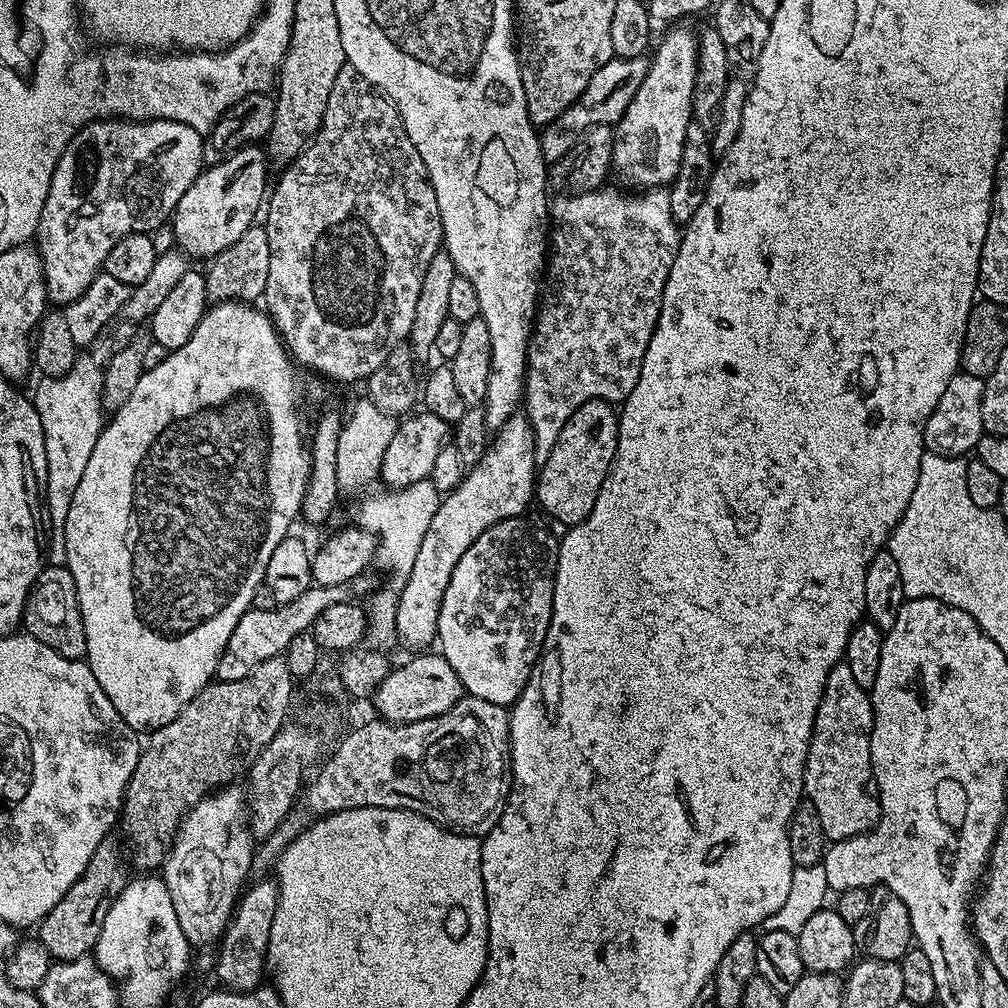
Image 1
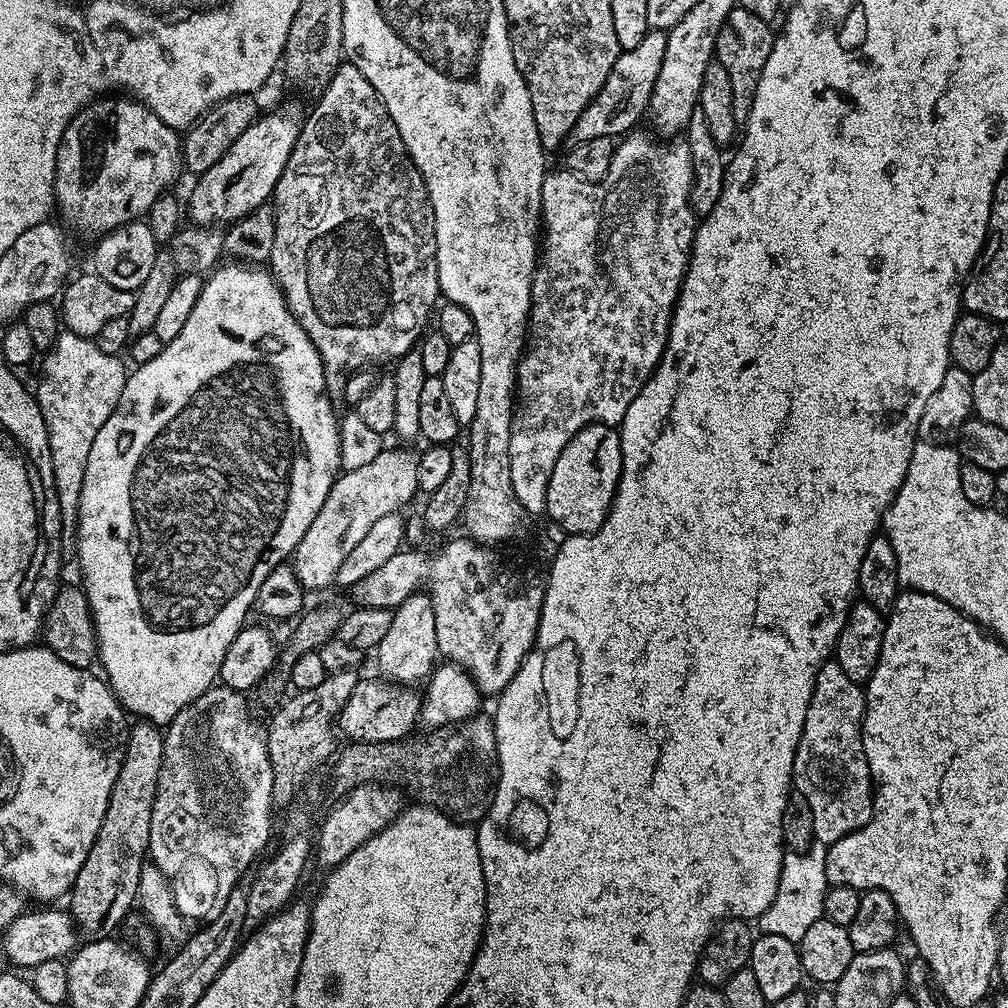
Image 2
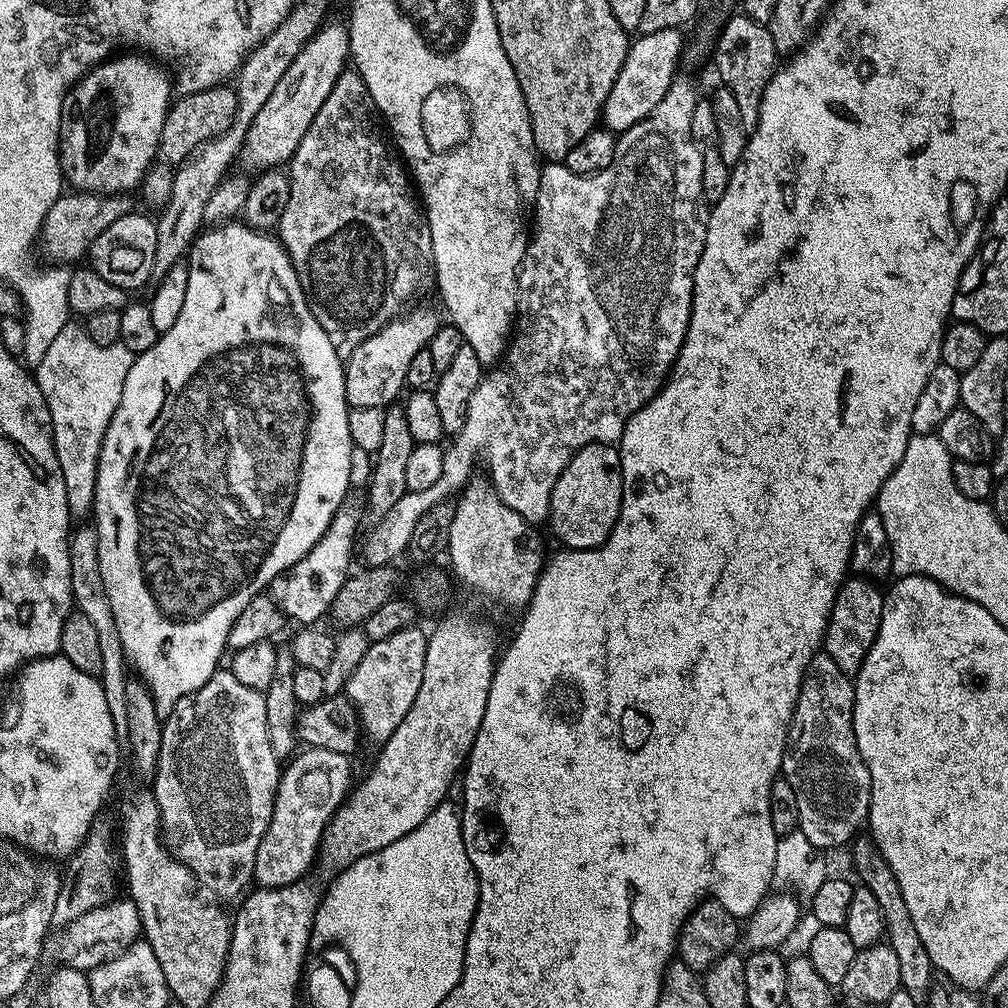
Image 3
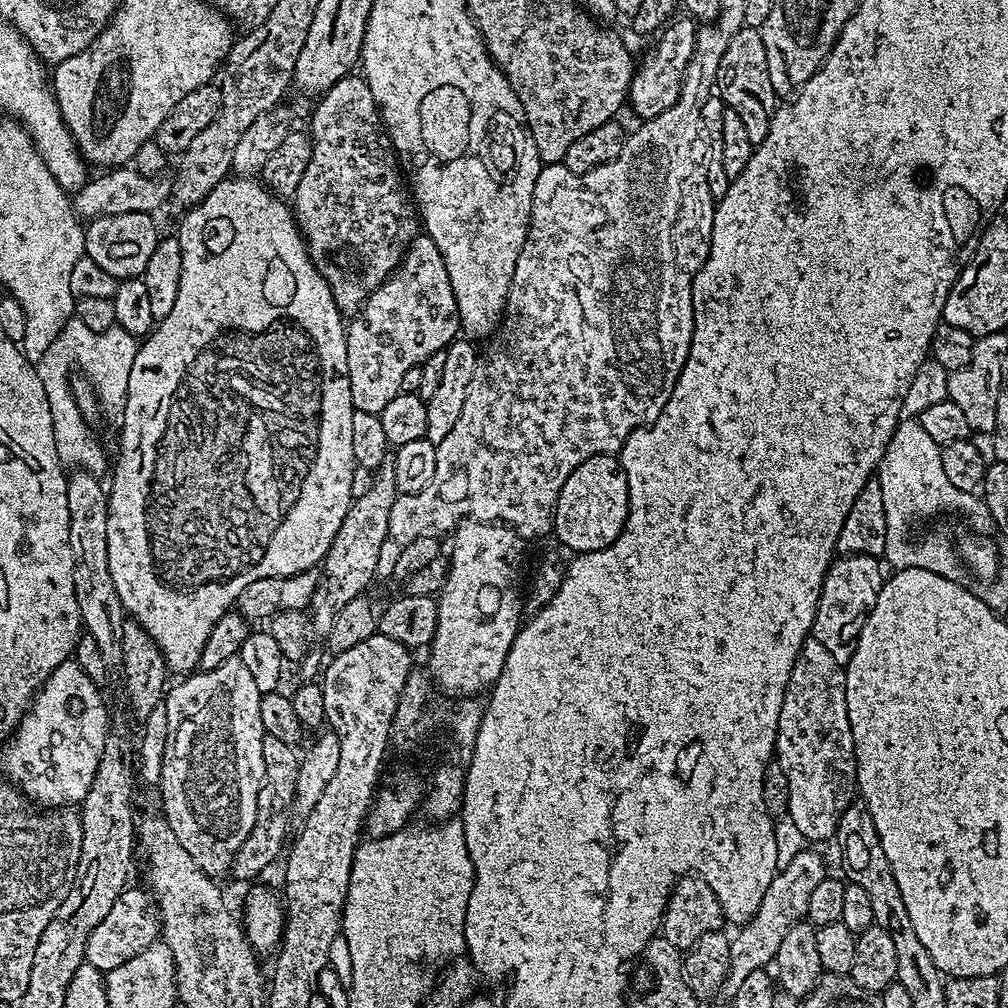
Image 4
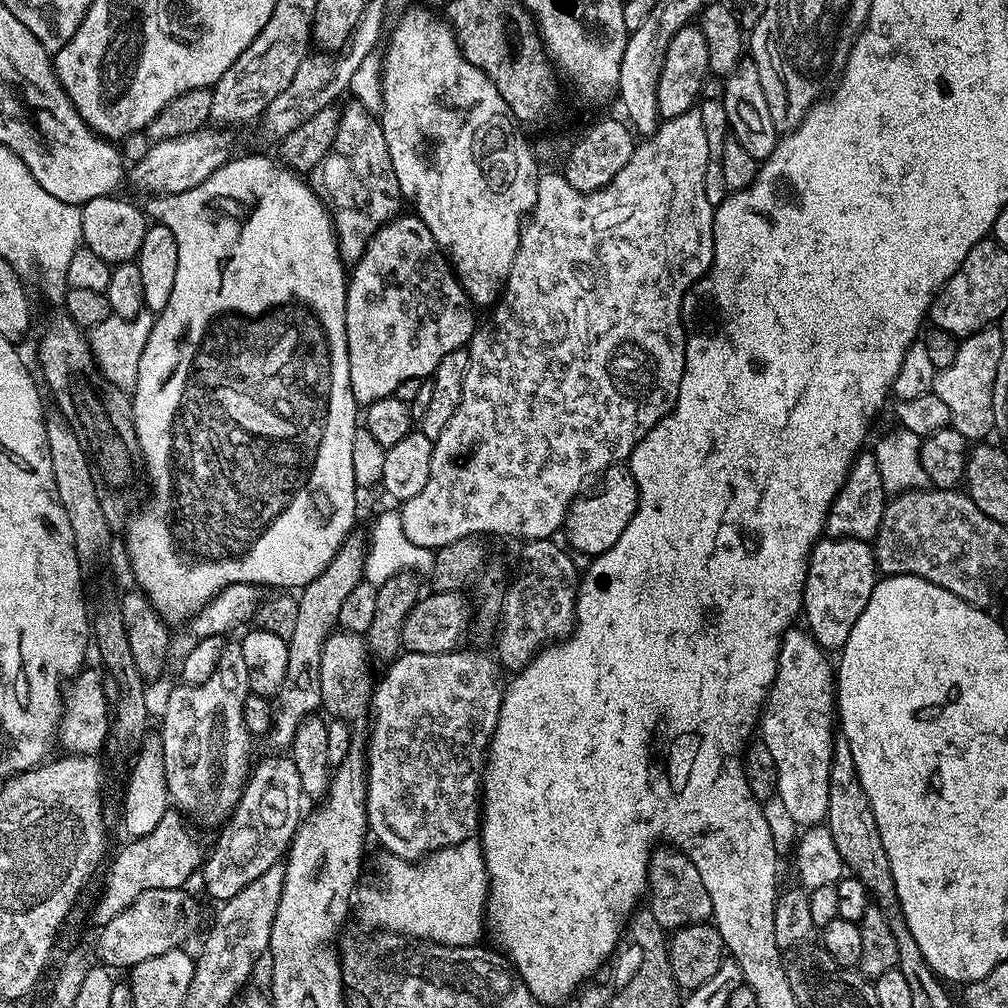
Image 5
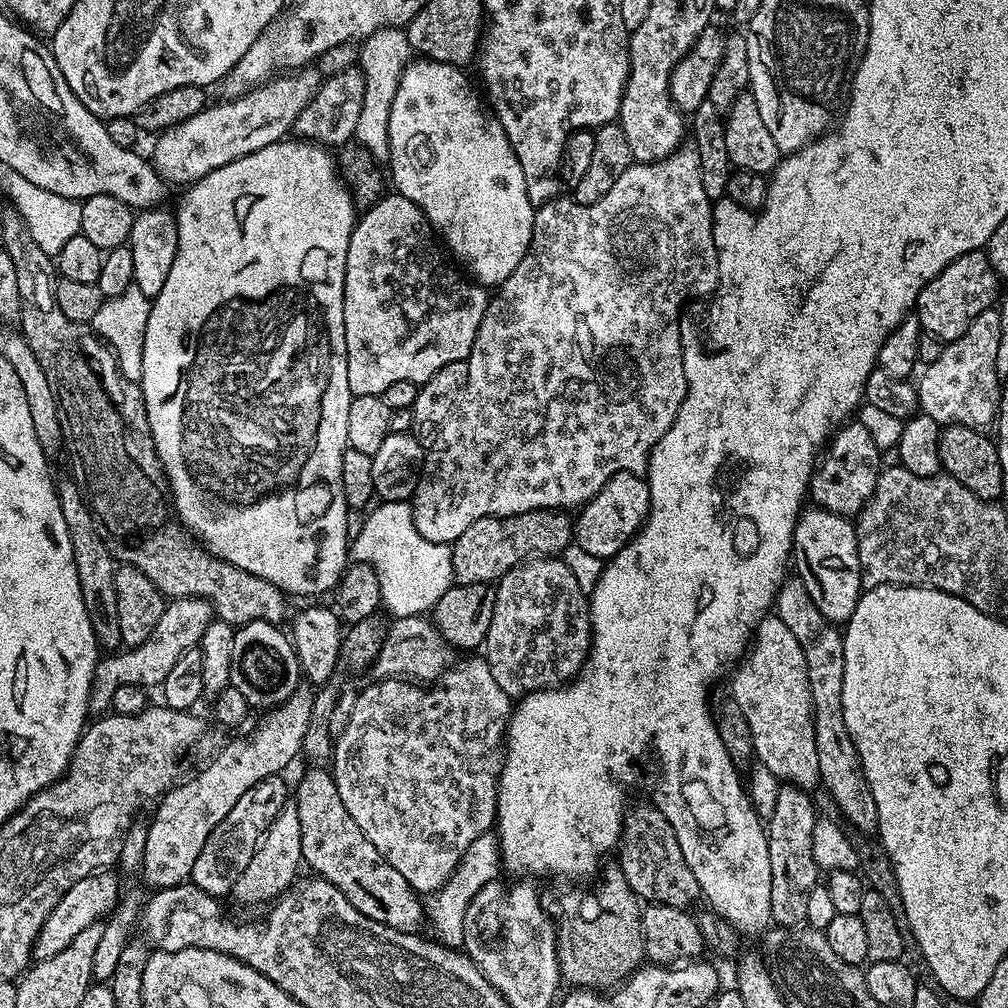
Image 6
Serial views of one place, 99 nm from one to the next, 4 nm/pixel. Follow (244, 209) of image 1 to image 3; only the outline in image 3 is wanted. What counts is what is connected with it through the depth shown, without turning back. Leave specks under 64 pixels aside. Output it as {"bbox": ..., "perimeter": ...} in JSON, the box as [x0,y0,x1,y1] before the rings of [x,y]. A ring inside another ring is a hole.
{"bbox":[242,23,349,170],"perimeter":[[[347,23],[321,24],[310,42],[302,46],[298,58],[290,62],[286,74],[278,78],[278,86],[274,86],[270,98],[266,98],[262,110],[254,114],[254,122],[250,122],[244,139],[242,160],[255,170],[287,165],[294,150],[298,150],[298,142],[302,142],[306,130],[310,130],[310,122],[314,122],[318,110],[322,110],[322,102],[326,102],[330,90],[334,90],[334,82],[338,82],[340,75],[346,71],[349,56]]]}

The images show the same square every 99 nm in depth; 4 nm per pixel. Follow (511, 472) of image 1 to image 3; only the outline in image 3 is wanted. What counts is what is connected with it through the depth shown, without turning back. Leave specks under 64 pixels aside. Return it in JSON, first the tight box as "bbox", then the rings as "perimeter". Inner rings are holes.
{"bbox":[346,626,428,746],"perimeter":[[[411,626],[390,634],[381,641],[369,643],[365,657],[350,674],[346,685],[348,701],[352,703],[359,727],[373,740],[376,746],[384,743],[398,730],[398,722],[405,718],[418,688],[422,683],[422,666],[426,666],[428,637],[425,629]]]}

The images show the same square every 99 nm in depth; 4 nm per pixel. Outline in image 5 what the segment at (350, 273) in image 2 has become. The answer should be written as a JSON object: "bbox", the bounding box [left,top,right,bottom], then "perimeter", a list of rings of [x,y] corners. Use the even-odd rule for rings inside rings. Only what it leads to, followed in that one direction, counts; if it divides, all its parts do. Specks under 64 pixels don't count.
{"bbox":[310,102,402,262],"perimeter":[[[348,102],[340,108],[338,132],[320,165],[312,169],[310,183],[332,216],[336,245],[345,262],[360,260],[373,234],[401,215],[402,197],[398,178],[394,178],[394,162],[390,162],[386,134],[379,119],[358,103]]]}

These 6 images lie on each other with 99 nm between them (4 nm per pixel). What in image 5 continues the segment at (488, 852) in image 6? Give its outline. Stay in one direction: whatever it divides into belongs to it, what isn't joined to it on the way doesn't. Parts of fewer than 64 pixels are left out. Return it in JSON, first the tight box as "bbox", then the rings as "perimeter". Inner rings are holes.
{"bbox":[358,838,488,948],"perimeter":[[[469,838],[457,844],[451,844],[448,848],[439,848],[438,851],[429,852],[424,859],[415,862],[387,854],[381,855],[381,857],[380,885],[377,888],[361,887],[358,892],[358,900],[360,896],[360,920],[362,923],[369,924],[369,929],[372,930],[397,932],[399,936],[412,936],[416,940],[428,940],[432,944],[445,944],[451,948],[465,948],[467,944],[476,944],[479,941],[480,931],[483,928],[485,931],[486,928],[486,903],[488,900],[488,875],[486,874],[486,862],[484,861],[479,839]]]}

